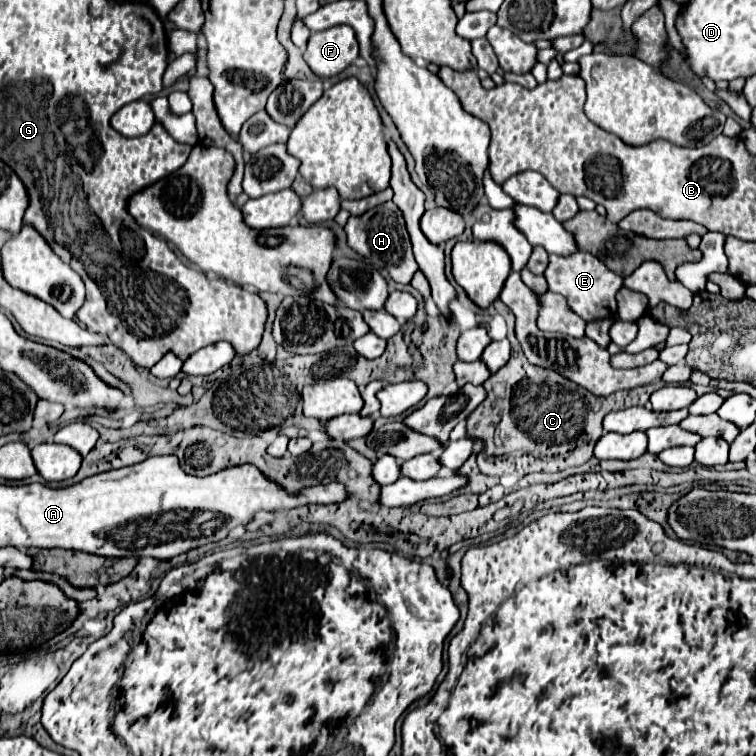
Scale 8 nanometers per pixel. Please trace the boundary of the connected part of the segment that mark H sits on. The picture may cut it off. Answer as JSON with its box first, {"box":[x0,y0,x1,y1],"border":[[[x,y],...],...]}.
{"box":[341,189,419,285],"border":[[[385,189],[381,193],[365,197],[365,199],[341,201],[341,207],[347,209],[351,215],[361,215],[361,217],[349,217],[349,221],[345,225],[345,233],[347,233],[347,243],[349,243],[349,247],[353,251],[357,251],[359,255],[363,255],[371,265],[375,265],[379,269],[387,269],[387,273],[391,275],[391,279],[395,283],[407,285],[413,279],[413,275],[419,271],[419,265],[417,265],[417,261],[415,261],[415,257],[411,253],[409,233],[405,229],[403,215],[399,211],[399,207],[393,201],[389,201],[391,197],[393,197],[393,191]]]}

